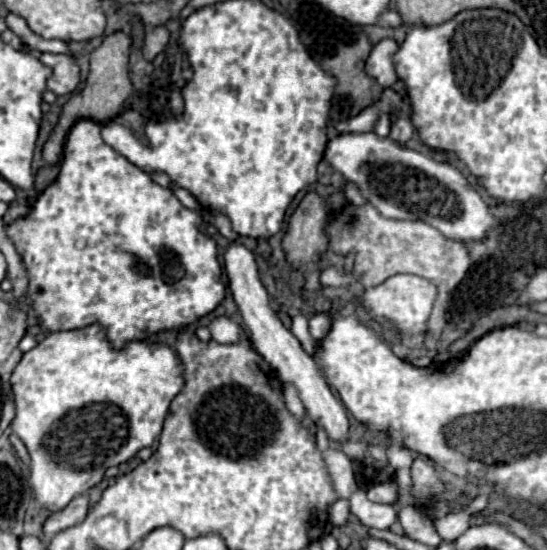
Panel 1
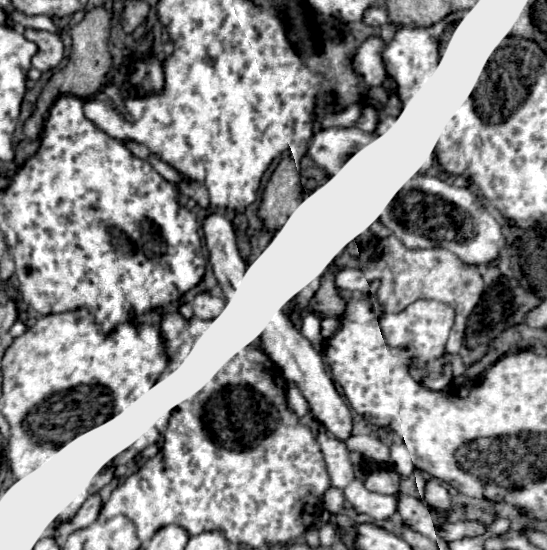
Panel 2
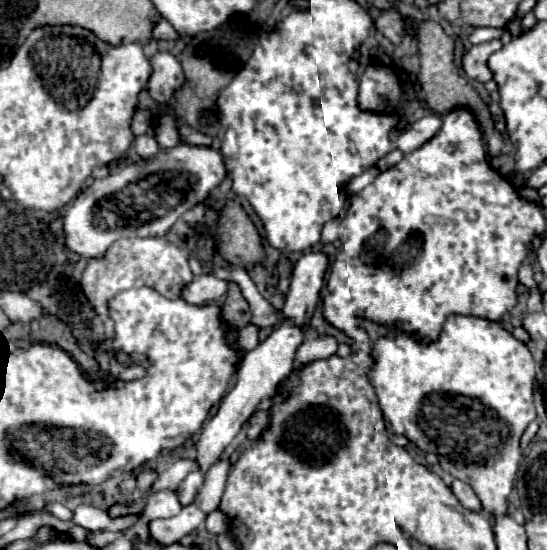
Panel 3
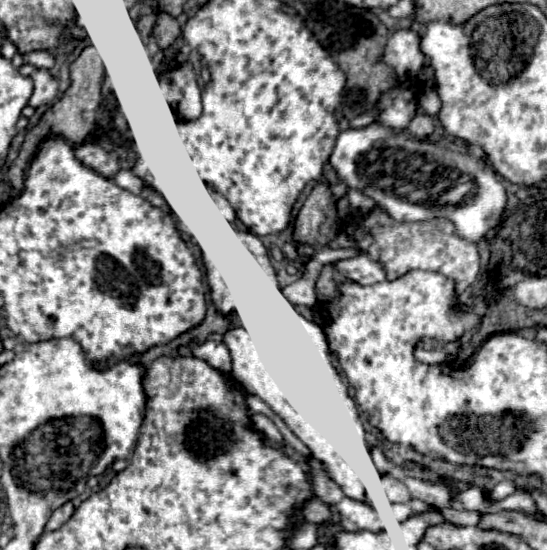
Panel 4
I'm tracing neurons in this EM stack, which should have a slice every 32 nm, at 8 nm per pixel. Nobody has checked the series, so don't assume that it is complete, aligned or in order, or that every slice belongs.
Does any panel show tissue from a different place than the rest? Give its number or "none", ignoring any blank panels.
none

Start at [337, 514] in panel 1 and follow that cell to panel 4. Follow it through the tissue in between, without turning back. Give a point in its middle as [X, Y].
[315, 511]

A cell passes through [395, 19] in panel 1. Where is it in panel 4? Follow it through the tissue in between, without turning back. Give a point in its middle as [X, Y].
[404, 8]

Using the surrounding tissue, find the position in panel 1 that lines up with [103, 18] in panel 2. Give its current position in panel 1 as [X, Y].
[122, 43]

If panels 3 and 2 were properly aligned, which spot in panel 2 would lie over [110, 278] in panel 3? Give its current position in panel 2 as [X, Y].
[454, 288]

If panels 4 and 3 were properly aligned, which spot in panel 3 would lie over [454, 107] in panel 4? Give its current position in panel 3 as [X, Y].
[116, 130]

